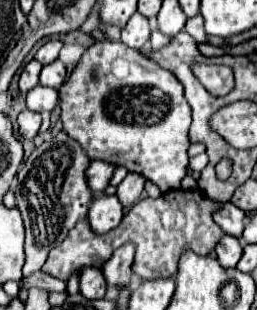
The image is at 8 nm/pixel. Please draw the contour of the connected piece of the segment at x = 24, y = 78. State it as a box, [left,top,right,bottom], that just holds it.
[20,59,42,93]

